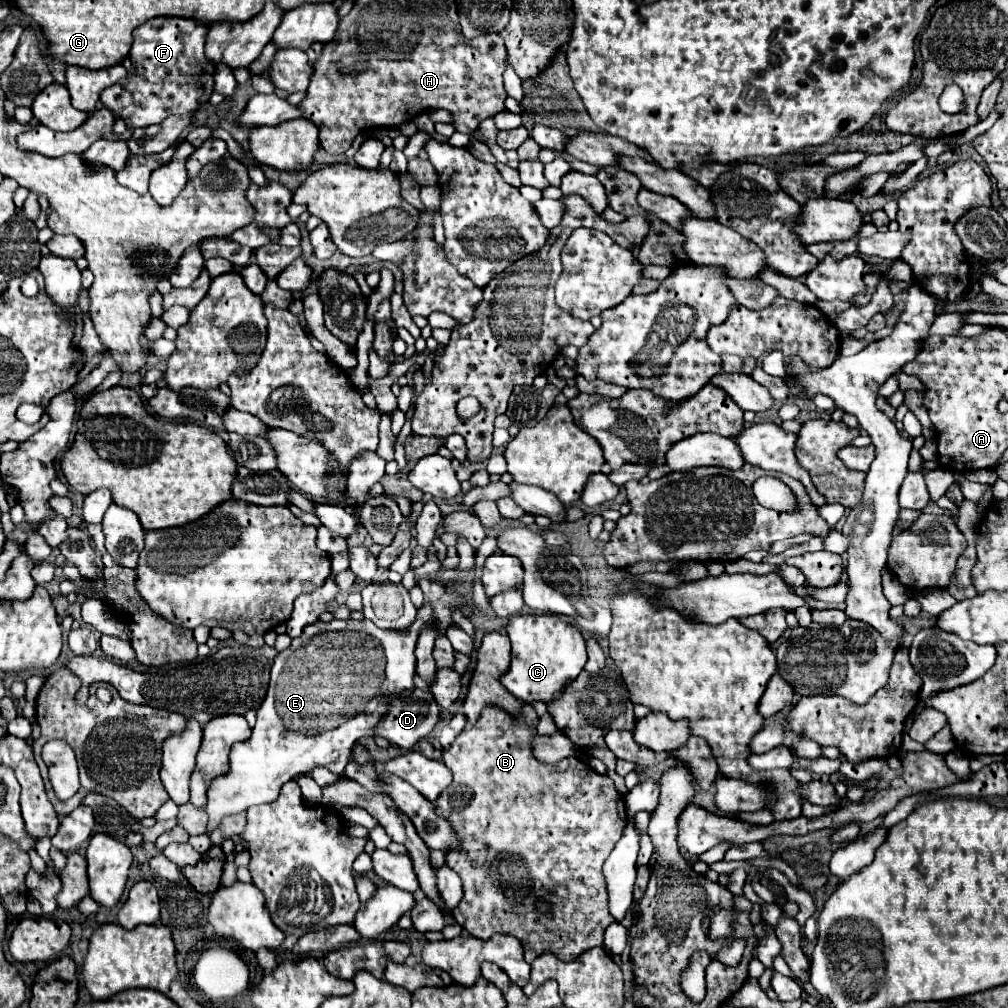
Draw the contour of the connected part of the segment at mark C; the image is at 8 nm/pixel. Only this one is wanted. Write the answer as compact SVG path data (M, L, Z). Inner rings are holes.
M513 616L507 622L507 634L511 640L511 664L499 682L525 704L551 702L561 696L565 684L569 684L583 670L587 662L585 638L565 618L557 616Z

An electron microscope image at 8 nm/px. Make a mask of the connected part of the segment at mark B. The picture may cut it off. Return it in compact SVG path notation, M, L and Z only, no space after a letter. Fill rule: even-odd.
M487 706L481 712L481 718L471 728L465 728L455 738L455 742L447 750L441 752L443 764L453 772L453 782L441 792L441 796L435 802L435 808L437 808L437 814L441 814L449 820L449 824L453 826L453 830L457 830L457 836L463 842L463 848L459 852L449 852L449 856L447 856L447 866L461 876L463 892L465 892L463 902L457 908L453 908L451 914L453 914L455 922L459 926L463 926L475 938L489 940L493 934L515 936L519 942L523 942L525 960L529 964L545 952L553 952L563 962L573 962L583 950L603 946L603 932L613 922L613 916L609 914L609 902L607 902L607 882L603 876L603 862L607 860L615 842L621 838L623 828L627 826L627 812L623 808L623 796L615 790L613 780L597 774L587 762L581 762L579 758L573 758L573 756L565 758L557 764L539 762L533 756L533 736L535 736L535 732L531 728L523 728L519 724L513 724L513 716L507 714L503 708ZM537 898L549 898L549 902L555 904L553 914L549 914L549 918L541 918L541 914L537 914L537 912L533 914L533 900L537 900Z

